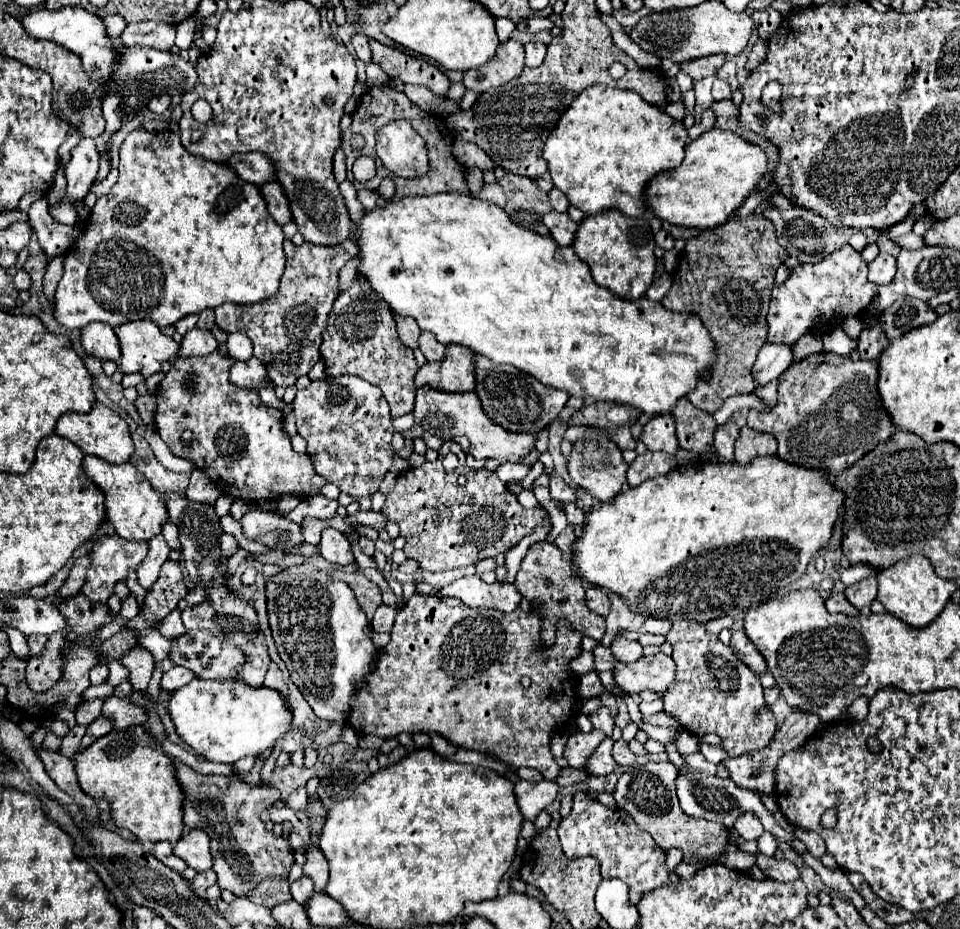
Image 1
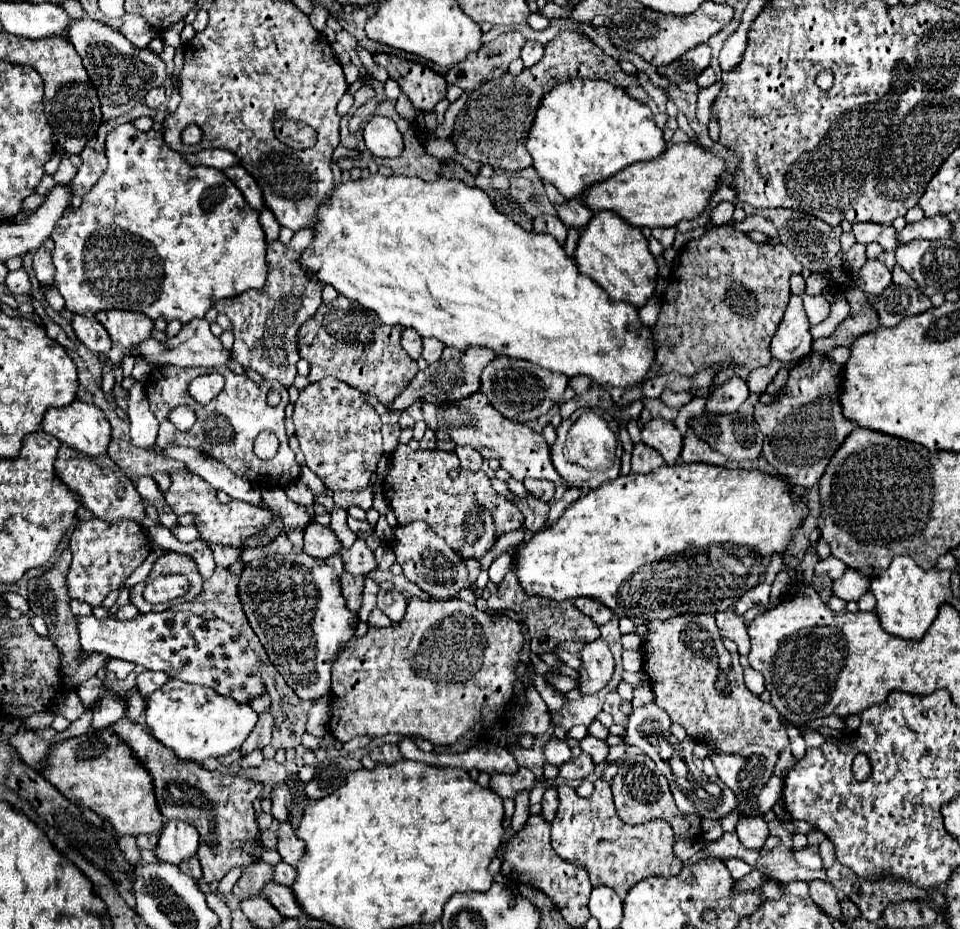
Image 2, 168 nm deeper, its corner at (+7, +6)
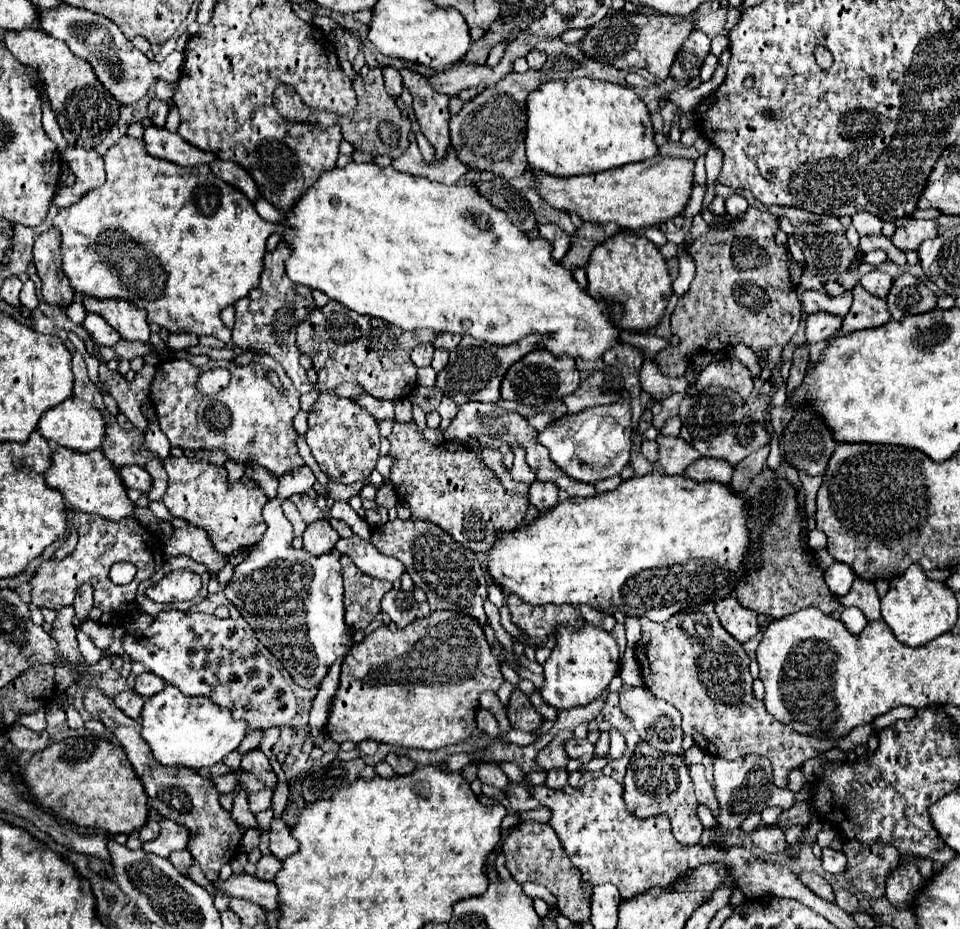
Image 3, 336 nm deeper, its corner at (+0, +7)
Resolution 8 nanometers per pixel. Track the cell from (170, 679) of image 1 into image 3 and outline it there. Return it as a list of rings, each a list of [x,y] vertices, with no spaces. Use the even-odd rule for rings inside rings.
[[[143,672],[135,678],[135,692],[143,698],[149,698],[161,692],[161,688],[165,688],[165,682],[159,676],[155,676],[153,672]]]

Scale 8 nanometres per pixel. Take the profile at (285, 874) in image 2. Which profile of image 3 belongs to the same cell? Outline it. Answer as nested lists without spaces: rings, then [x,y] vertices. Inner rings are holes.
[[[267,854],[267,856],[263,856],[263,858],[257,862],[257,872],[255,872],[255,876],[257,876],[259,880],[273,880],[273,876],[275,876],[279,870],[281,870],[281,862],[279,862],[275,856]]]

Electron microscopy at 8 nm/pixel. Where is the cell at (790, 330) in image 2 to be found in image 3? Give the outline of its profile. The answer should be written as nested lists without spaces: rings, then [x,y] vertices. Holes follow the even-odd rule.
[[[817,312],[807,316],[807,344],[829,340],[835,332],[841,330],[841,316],[833,316],[829,312]]]

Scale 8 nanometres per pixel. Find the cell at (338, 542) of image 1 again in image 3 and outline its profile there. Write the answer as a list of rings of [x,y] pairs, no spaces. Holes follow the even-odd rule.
[[[327,520],[307,524],[307,528],[303,532],[303,548],[313,556],[321,556],[325,552],[331,552],[335,548],[337,540],[339,540],[339,536],[329,526]]]

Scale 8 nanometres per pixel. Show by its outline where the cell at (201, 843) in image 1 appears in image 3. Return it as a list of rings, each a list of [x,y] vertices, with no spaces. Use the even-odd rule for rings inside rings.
[[[161,820],[159,822],[161,832],[155,840],[151,842],[143,842],[143,850],[149,854],[157,854],[161,858],[169,858],[169,854],[173,850],[185,850],[187,848],[187,840],[189,840],[189,830],[181,828],[179,824],[175,824],[173,820]]]

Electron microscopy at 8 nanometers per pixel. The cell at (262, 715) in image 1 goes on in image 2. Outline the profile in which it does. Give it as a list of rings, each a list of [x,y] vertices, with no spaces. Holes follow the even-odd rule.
[[[170,679],[148,697],[146,725],[152,735],[162,745],[170,747],[178,757],[196,763],[240,749],[256,723],[258,713],[250,703],[238,703],[232,697],[224,697],[206,685],[192,685],[180,679]]]

